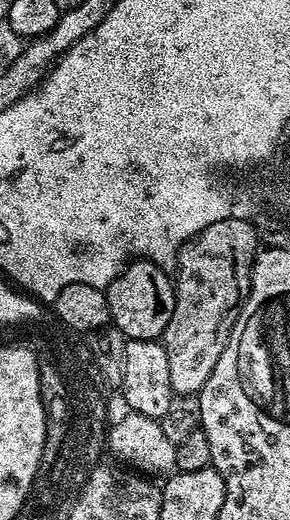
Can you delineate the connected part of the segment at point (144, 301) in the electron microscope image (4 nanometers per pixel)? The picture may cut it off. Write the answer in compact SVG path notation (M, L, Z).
M133 260L106 288L110 304L111 325L124 333L125 339L156 340L170 324L176 292L171 277L160 266L143 260Z

